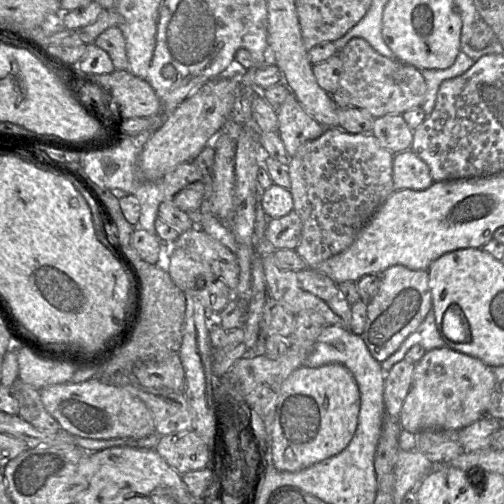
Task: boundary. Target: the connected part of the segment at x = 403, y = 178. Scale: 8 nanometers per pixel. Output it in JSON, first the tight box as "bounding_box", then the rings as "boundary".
{"bounding_box":[393,149,433,191],"boundary":[[[411,149],[394,155],[393,184],[395,191],[426,190],[433,183],[429,167]]]}

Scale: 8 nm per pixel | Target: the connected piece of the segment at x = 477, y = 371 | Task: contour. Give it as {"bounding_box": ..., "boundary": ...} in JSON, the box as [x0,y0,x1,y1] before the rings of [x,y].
{"bounding_box":[400,347,498,434],"boundary":[[[448,347],[433,349],[415,365],[412,386],[400,412],[400,425],[414,434],[425,430],[458,432],[488,416],[490,400],[498,386],[493,369],[480,359]]]}

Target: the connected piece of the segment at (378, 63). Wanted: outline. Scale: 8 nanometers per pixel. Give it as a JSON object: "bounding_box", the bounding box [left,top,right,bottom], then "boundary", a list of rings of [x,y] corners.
{"bounding_box":[331,38,427,118],"boundary":[[[362,38],[351,39],[337,55],[342,61],[342,72],[338,88],[331,96],[338,107],[365,109],[378,118],[388,114],[402,115],[422,106],[427,86],[419,69],[382,56]]]}

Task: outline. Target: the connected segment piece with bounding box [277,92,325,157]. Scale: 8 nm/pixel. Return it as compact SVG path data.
M291 92L277 111L278 133L290 157L307 141L319 138L325 128L314 120Z

